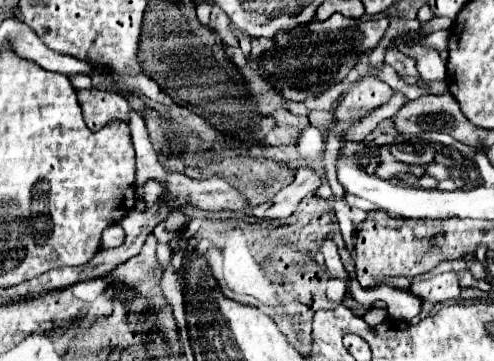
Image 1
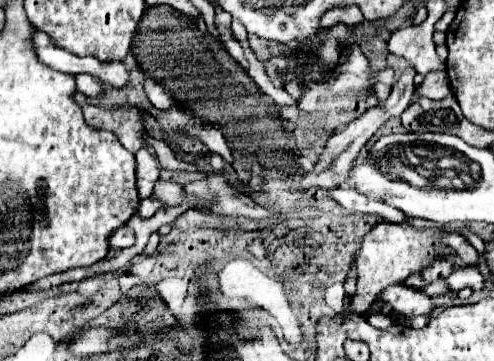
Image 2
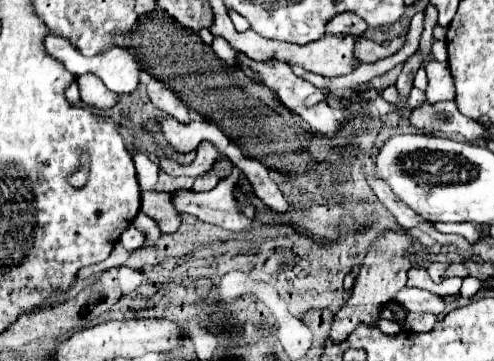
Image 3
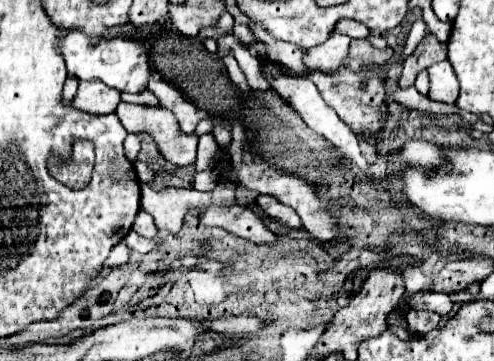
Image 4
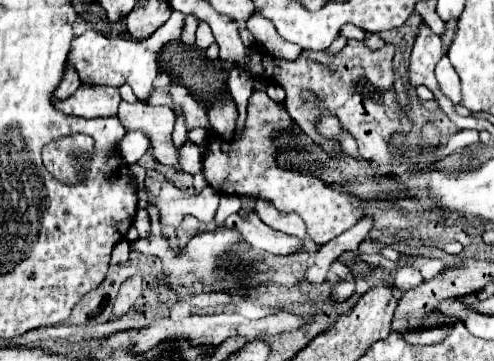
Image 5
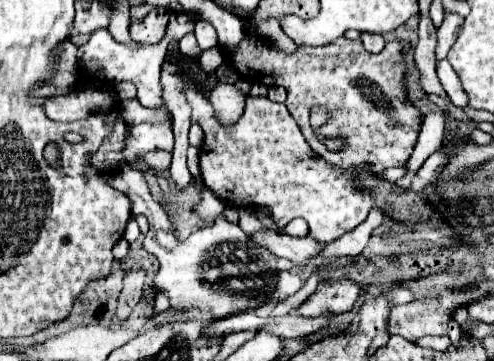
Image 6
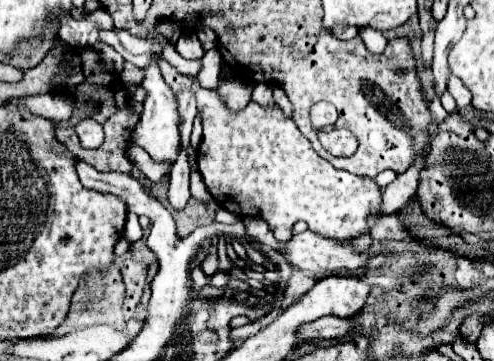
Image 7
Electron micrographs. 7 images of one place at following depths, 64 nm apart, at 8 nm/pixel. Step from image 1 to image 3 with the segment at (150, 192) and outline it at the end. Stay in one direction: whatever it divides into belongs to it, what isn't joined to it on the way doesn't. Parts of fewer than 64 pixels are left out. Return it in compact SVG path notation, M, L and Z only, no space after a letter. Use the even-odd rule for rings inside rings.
M234 166L232 174L222 178L218 186L206 194L196 194L196 192L178 192L174 196L174 204L178 212L182 214L192 214L200 218L202 222L216 224L224 230L232 232L252 232L254 230L254 220L246 218L240 212L240 206L234 196L234 186L238 184L240 168Z

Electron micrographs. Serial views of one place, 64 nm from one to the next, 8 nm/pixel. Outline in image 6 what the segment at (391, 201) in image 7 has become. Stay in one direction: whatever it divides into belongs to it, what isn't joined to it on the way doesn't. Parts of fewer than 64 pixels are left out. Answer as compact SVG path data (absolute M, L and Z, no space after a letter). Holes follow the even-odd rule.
M438 108L430 110L424 118L424 124L422 124L422 130L420 130L420 138L418 138L418 144L406 164L406 176L396 182L396 188L398 192L404 192L404 190L410 190L412 186L412 178L416 176L416 172L422 168L422 164L426 162L426 158L436 152L440 146L442 146L442 134L444 134L444 126L446 126L446 114Z

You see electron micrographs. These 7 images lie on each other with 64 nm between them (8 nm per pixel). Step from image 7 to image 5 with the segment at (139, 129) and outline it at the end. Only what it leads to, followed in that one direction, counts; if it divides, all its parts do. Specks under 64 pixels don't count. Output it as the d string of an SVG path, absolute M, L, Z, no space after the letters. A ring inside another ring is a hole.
M172 12L168 22L152 38L142 40L142 42L134 42L134 40L126 40L126 38L110 38L98 30L88 30L86 34L72 40L72 50L68 54L68 60L80 74L82 82L104 84L104 86L114 86L114 88L118 88L122 84L130 84L136 98L146 102L154 90L152 82L160 72L158 54L164 44L168 44L170 40L178 40L182 36L184 18L186 16L182 12ZM130 132L128 138L122 138L118 144L118 152L126 164L136 164L144 152L150 148L150 136L144 132Z

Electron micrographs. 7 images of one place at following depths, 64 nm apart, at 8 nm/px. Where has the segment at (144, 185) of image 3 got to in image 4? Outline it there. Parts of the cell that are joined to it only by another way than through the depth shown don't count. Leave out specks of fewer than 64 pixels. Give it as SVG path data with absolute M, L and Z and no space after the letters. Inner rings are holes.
M138 160L138 162L134 164L134 169L137 171L139 182L151 184L155 181L155 173L148 168L148 164L144 164L144 162L140 162L140 160Z

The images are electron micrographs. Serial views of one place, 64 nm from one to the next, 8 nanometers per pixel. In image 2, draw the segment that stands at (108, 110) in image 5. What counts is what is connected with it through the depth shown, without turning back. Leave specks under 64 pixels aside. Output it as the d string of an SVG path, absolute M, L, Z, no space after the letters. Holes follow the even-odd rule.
M80 74L78 76L78 90L84 94L84 92L104 92L104 84L100 84L94 76L90 74Z

